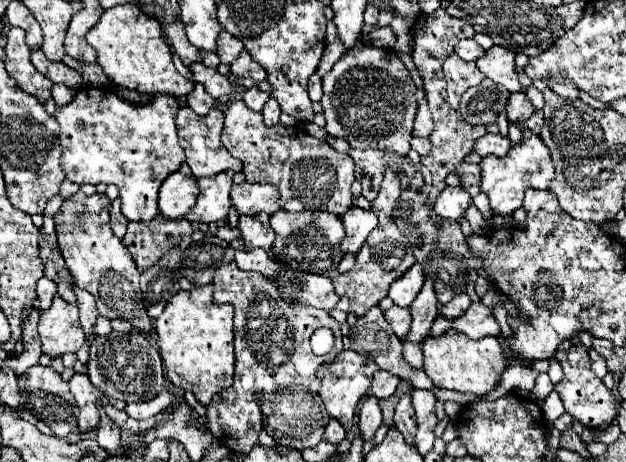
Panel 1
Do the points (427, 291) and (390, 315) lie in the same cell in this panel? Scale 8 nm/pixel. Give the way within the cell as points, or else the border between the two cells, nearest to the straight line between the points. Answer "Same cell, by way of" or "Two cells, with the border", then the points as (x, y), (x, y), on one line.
Two cells, with the border (404, 338), (406, 336), (406, 333), (408, 333), (408, 331), (410, 330), (412, 324), (411, 311), (409, 310), (409, 308)

